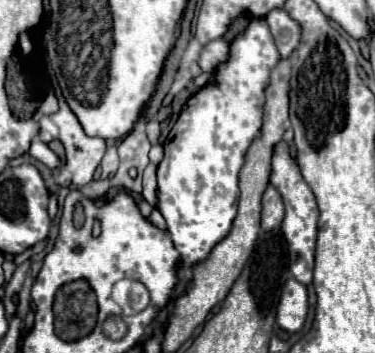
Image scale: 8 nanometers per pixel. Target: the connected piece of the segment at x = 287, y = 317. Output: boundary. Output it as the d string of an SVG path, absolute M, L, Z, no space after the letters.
M288 279L282 289L280 303L278 303L278 317L276 317L278 325L284 331L296 333L302 329L306 321L306 313L308 313L306 287L298 283L296 279Z

